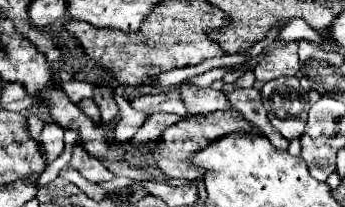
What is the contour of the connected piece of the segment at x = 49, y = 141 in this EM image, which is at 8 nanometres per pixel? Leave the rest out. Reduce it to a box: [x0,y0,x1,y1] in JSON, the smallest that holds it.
[37,123,65,163]

